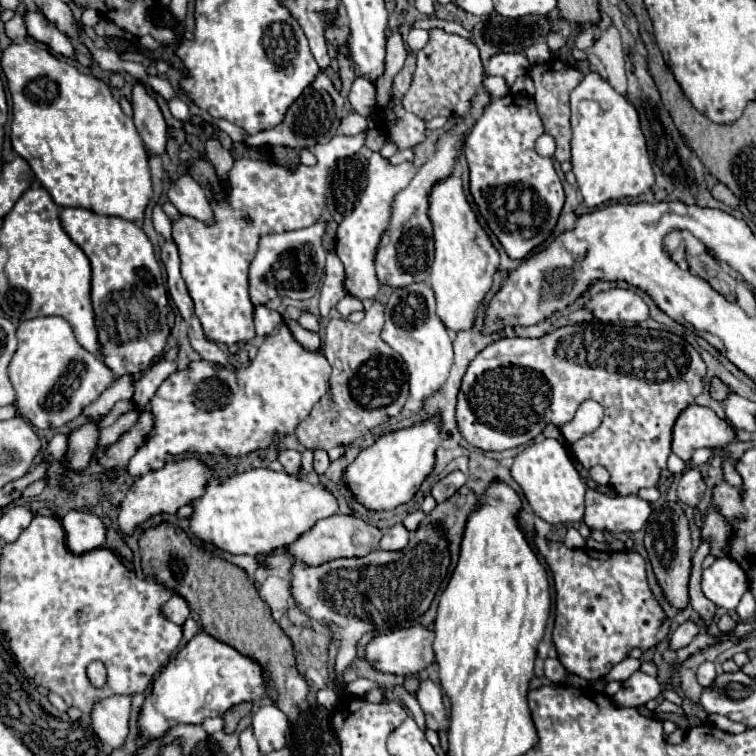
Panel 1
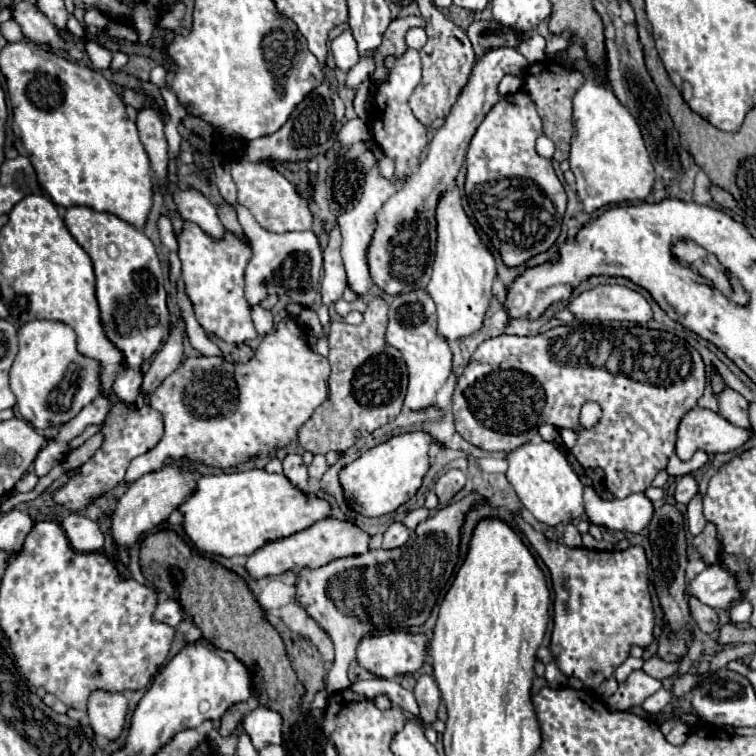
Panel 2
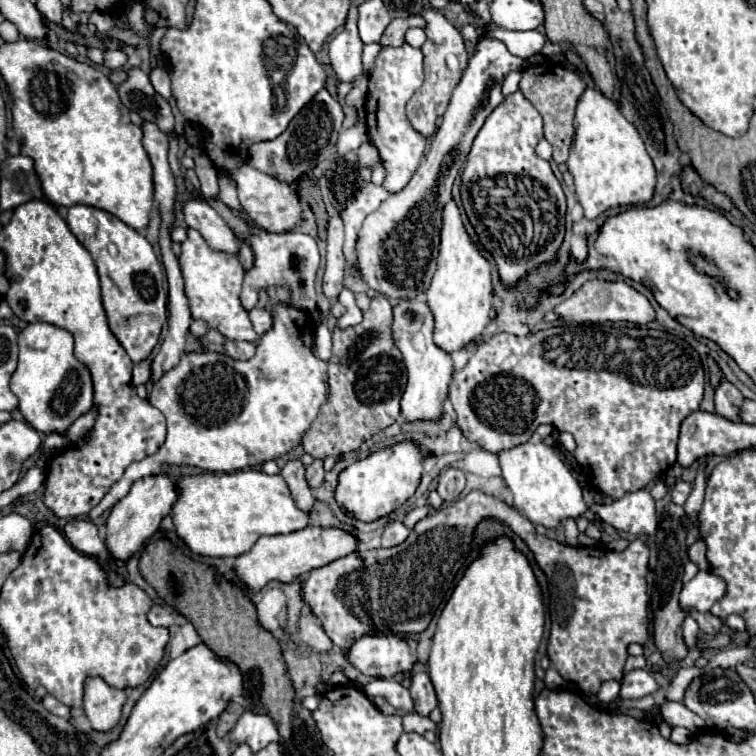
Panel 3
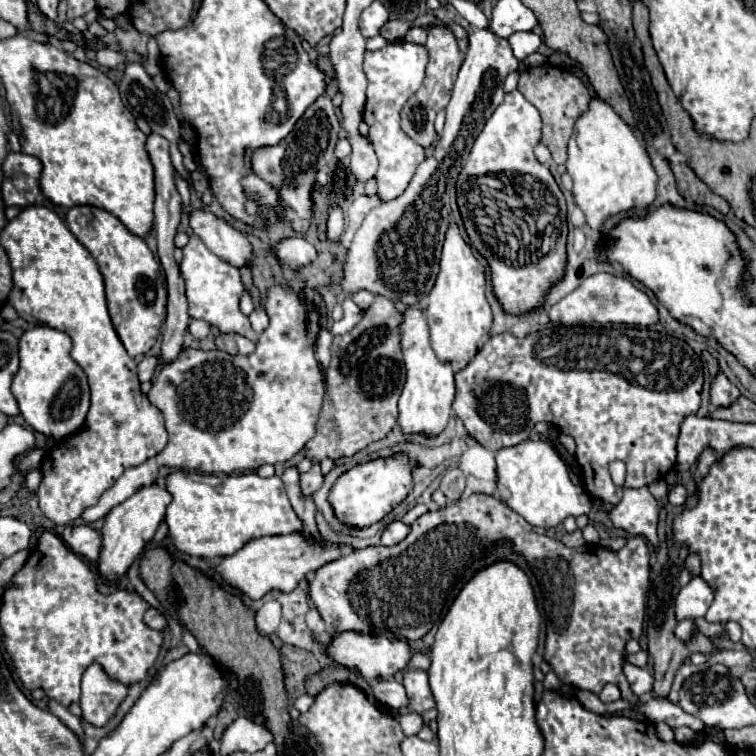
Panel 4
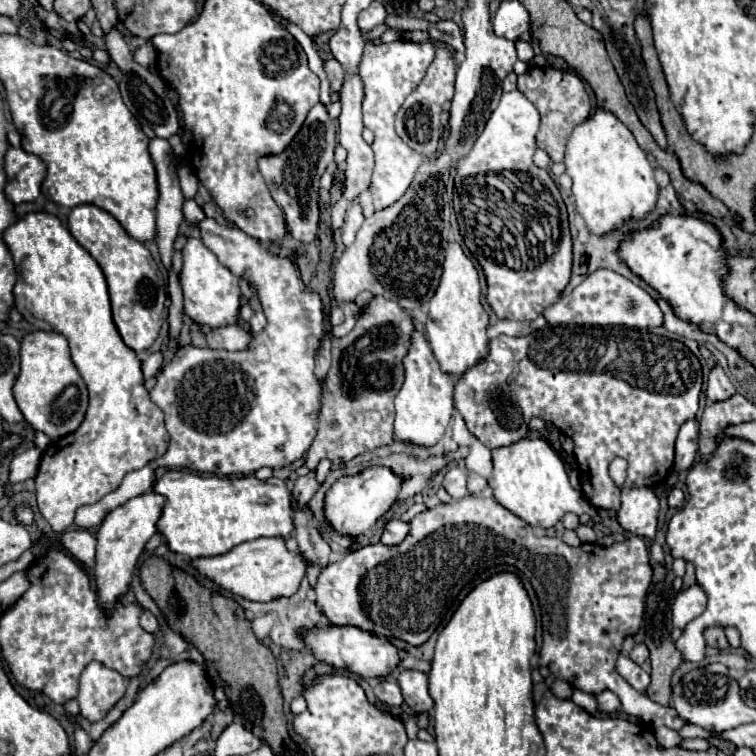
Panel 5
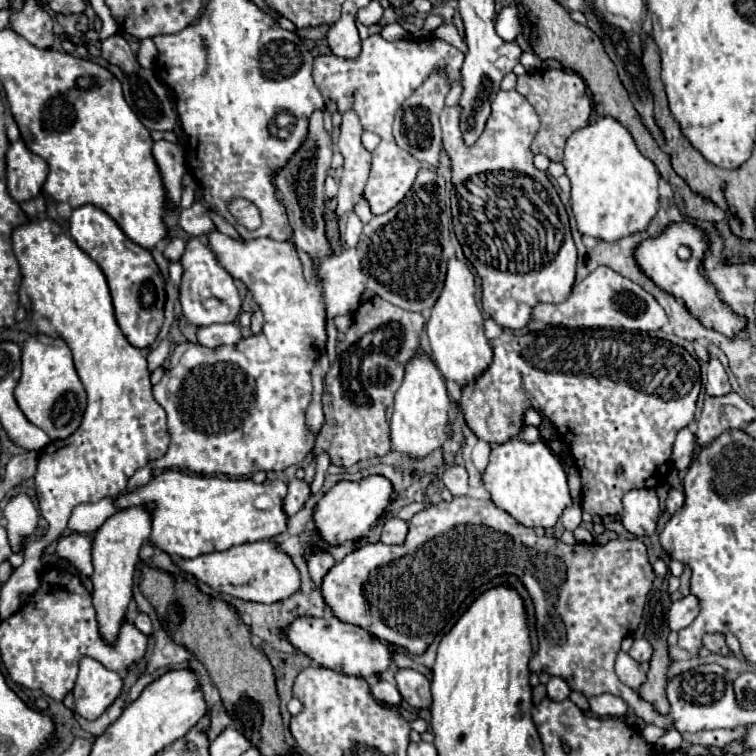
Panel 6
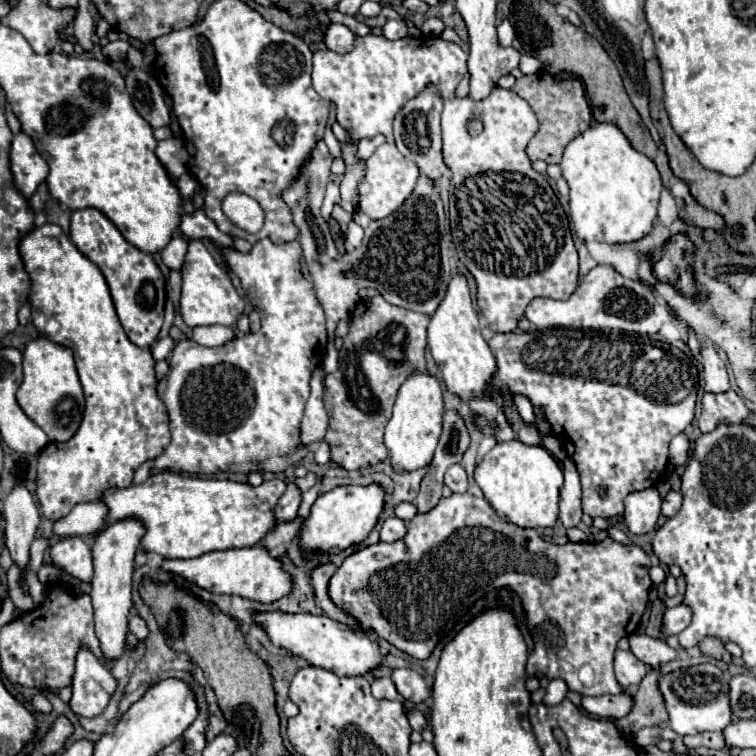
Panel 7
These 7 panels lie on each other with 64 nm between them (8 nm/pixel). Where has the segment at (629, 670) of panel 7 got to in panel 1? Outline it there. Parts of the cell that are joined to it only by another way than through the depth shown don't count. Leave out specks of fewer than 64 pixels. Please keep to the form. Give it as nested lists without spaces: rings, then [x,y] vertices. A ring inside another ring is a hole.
[[[634,672],[624,686],[612,696],[612,702],[616,706],[642,706],[650,700],[654,700],[660,694],[660,684],[654,676]]]

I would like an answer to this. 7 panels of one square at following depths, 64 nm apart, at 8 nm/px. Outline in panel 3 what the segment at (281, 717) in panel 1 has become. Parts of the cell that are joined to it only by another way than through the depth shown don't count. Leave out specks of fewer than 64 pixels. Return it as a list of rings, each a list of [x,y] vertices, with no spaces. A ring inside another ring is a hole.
[[[244,712],[240,716],[238,724],[230,732],[230,738],[236,744],[246,742],[252,748],[252,752],[258,752],[266,744],[280,740],[276,722],[268,714],[254,714],[254,712]]]

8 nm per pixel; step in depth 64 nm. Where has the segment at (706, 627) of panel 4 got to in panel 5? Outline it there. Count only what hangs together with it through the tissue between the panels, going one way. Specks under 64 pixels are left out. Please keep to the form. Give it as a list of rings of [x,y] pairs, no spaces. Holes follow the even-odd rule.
[[[706,628],[704,630],[704,640],[708,646],[714,646],[714,648],[728,648],[728,640],[724,636],[724,630],[722,628]]]

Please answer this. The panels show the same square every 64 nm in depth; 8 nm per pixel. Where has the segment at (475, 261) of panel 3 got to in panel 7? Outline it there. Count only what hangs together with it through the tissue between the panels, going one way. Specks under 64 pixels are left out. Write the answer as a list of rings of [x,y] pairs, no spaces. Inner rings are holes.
[[[454,272],[444,300],[440,302],[440,306],[436,308],[436,312],[430,318],[428,346],[430,346],[430,352],[442,372],[442,378],[444,378],[448,390],[456,392],[470,406],[470,410],[474,414],[494,420],[496,414],[500,412],[500,406],[496,404],[496,400],[484,398],[484,394],[488,388],[488,380],[492,378],[492,374],[496,370],[496,362],[494,362],[494,354],[492,354],[488,342],[482,338],[478,312],[474,310],[468,280],[462,272]]]

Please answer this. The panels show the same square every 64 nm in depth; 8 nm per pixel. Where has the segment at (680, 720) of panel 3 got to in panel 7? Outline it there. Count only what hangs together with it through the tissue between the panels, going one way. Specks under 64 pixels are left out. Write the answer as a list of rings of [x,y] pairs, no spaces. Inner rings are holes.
[[[452,494],[450,498],[442,498],[436,508],[432,508],[432,512],[416,514],[416,518],[408,522],[408,534],[404,540],[392,544],[378,542],[352,552],[330,578],[328,596],[366,632],[372,630],[378,638],[388,640],[392,646],[410,654],[412,658],[426,660],[438,644],[440,636],[452,636],[474,616],[474,602],[484,598],[482,580],[484,594],[496,588],[510,588],[518,592],[522,600],[528,616],[528,630],[534,638],[534,652],[528,656],[526,664],[528,676],[548,676],[550,680],[562,678],[570,690],[576,690],[582,696],[626,692],[626,688],[620,686],[614,676],[614,652],[618,648],[618,640],[634,634],[636,626],[640,624],[652,586],[650,558],[636,544],[626,546],[606,538],[604,542],[568,542],[558,546],[542,540],[536,530],[512,524],[506,516],[500,516],[484,498]],[[586,664],[594,670],[592,686],[584,686],[578,678],[580,668]]]

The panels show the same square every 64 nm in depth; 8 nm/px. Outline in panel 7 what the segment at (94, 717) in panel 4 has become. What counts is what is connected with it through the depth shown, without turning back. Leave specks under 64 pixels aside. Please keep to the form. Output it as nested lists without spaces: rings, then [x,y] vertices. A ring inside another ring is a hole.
[[[82,648],[76,656],[76,674],[72,678],[72,712],[84,718],[102,714],[116,686],[118,682],[112,672],[104,668],[90,650]]]

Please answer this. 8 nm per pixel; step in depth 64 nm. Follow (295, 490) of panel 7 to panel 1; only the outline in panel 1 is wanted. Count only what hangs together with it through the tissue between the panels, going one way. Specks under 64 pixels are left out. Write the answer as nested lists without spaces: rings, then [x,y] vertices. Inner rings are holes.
[[[316,450],[314,452],[314,470],[316,470],[316,474],[324,474],[328,464],[330,464],[328,452],[326,450]]]

